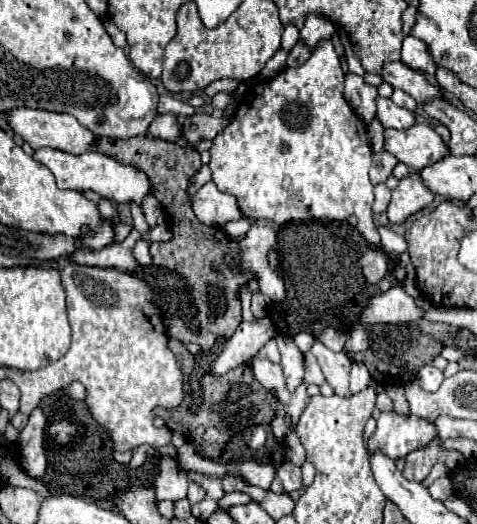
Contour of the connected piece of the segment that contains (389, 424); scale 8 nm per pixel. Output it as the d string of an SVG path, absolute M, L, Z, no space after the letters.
M381 412L375 432L367 438L367 450L369 454L379 450L391 460L399 460L417 448L425 448L435 436L437 432L427 418Z

